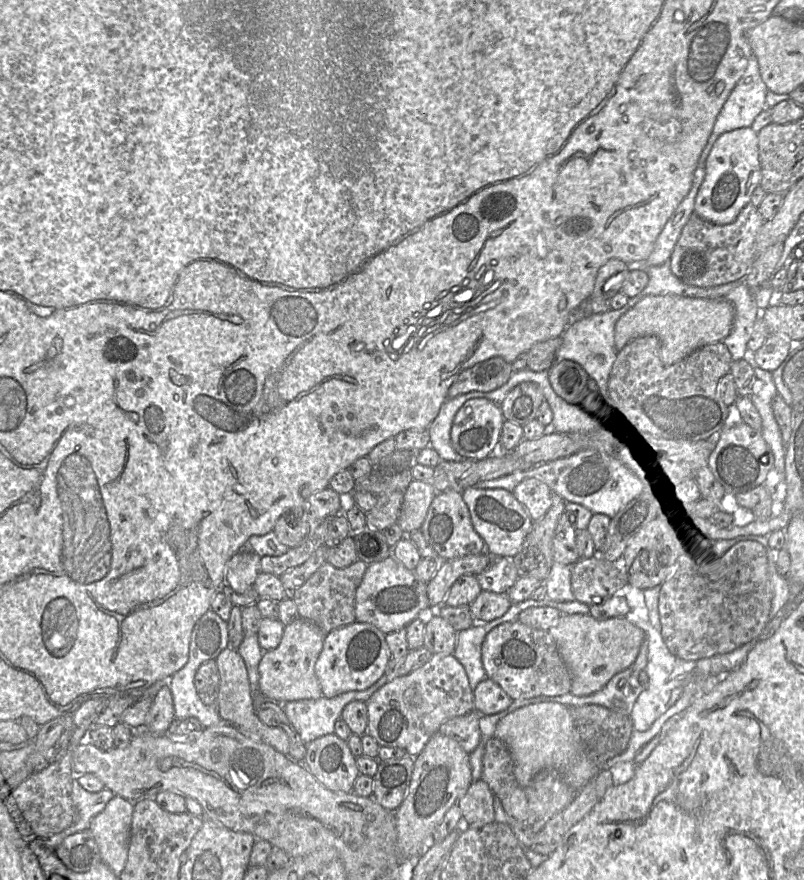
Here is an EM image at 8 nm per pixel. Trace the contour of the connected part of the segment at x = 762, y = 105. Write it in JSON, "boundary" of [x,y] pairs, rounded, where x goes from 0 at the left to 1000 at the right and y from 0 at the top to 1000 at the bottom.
{"boundary":[[[935,61],[925,84],[907,107],[891,134],[886,150],[869,178],[868,189],[877,189],[878,181],[897,152],[923,144],[934,144],[939,134],[954,122],[954,103],[954,98],[944,82],[942,66]]]}

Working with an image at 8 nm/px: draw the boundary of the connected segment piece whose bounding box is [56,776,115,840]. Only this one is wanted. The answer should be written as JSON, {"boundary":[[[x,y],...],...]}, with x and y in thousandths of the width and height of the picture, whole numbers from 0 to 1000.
{"boundary":[[[93,882],[93,886],[91,886],[91,891],[90,891],[90,910],[91,910],[91,914],[93,916],[95,924],[96,924],[95,933],[88,939],[78,943],[77,945],[70,948],[71,955],[85,951],[98,944],[111,943],[114,931],[129,920],[133,913],[142,905],[143,902],[141,901],[141,899],[133,895],[129,895],[128,898],[121,901],[111,901],[98,891],[98,889],[96,888],[96,882]]]}

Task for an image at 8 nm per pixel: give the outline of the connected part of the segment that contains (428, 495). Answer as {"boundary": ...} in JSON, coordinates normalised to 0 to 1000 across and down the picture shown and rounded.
{"boundary":[[[514,545],[509,550],[502,559],[502,568],[494,592],[502,608],[522,602],[542,560],[535,547]]]}

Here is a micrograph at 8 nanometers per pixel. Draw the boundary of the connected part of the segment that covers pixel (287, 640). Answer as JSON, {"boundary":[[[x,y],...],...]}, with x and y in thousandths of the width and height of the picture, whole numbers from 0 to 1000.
{"boundary":[[[371,702],[356,710],[347,733],[326,744],[321,756],[322,773],[318,785],[328,793],[345,799],[398,793],[400,785],[391,758],[405,720],[379,703]]]}

